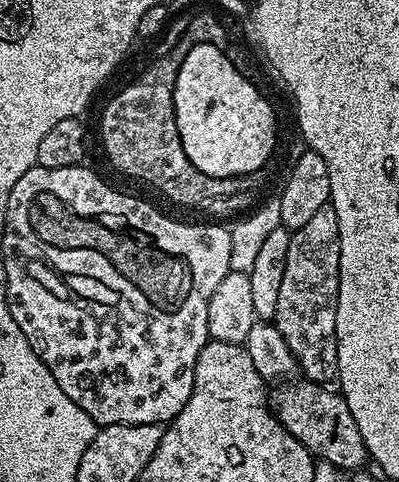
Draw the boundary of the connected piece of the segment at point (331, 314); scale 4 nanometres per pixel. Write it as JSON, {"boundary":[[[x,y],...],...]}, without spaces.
{"boundary":[[[328,206],[317,210],[305,226],[291,232],[289,255],[285,257],[285,275],[281,277],[281,291],[273,321],[281,337],[292,351],[298,371],[314,384],[330,385],[336,379],[337,366],[337,294],[339,293],[339,267],[341,266],[341,234],[337,230],[337,214]]]}

